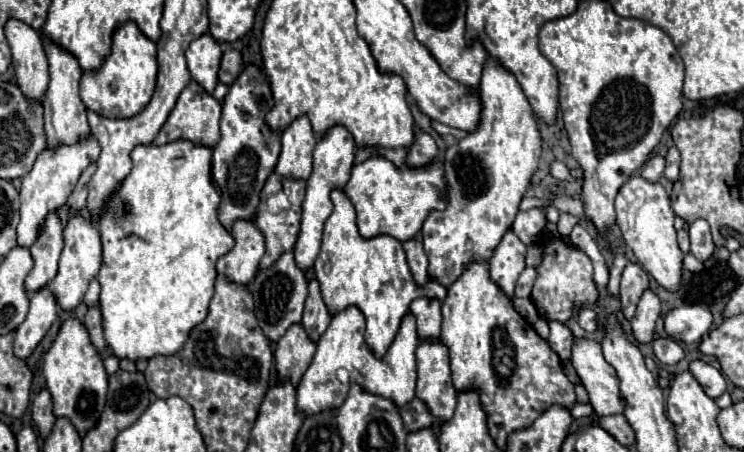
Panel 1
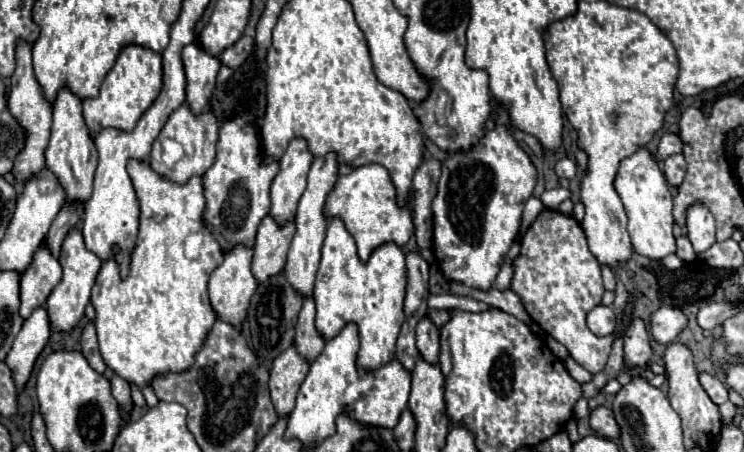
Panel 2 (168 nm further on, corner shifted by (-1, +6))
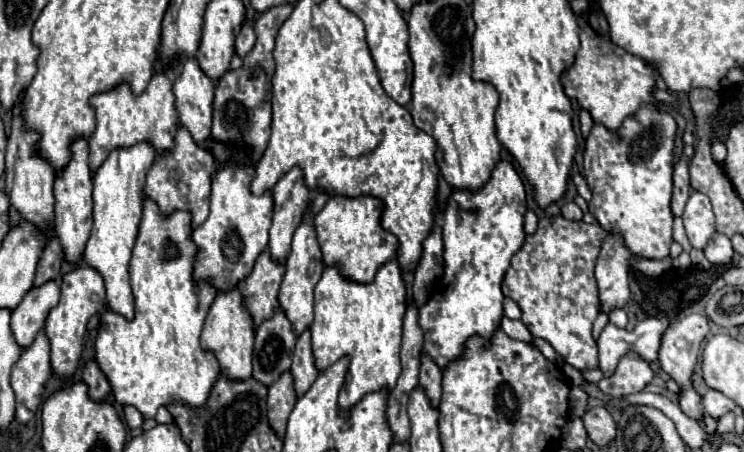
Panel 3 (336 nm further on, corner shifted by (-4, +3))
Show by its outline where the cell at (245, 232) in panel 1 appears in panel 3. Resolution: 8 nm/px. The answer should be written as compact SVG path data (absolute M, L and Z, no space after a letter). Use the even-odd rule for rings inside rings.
M234 287L228 295L218 295L208 311L204 331L202 331L202 349L212 351L218 359L220 373L232 381L244 381L252 375L252 343L254 343L254 325L242 303L240 289Z

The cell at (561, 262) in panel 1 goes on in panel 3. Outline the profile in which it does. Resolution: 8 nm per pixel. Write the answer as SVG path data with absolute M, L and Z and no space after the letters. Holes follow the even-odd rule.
M558 215L558 217L544 217L544 219L540 219L536 233L534 233L534 235L528 235L528 237L524 239L524 245L522 245L520 251L512 257L512 265L510 265L510 269L506 271L504 279L502 279L502 293L508 295L512 301L516 301L516 305L518 305L520 311L522 311L522 323L528 327L528 331L532 331L534 337L540 337L540 339L548 341L548 343L556 349L556 353L562 355L562 359L564 359L568 365L576 367L576 369L596 369L596 367L598 367L598 347L596 347L596 341L592 339L592 323L594 323L594 319L596 319L598 313L600 313L600 301L596 299L594 265L596 265L596 259L598 259L602 241L604 241L606 237L608 237L608 231L604 231L598 223L588 225L588 223L584 223L584 221L568 221L568 219L564 219L562 215Z

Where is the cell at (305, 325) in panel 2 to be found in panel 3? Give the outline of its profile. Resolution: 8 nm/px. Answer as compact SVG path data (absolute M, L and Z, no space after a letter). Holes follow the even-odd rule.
M304 331L296 341L296 351L294 351L290 373L292 373L292 379L294 379L296 397L302 397L318 377L318 369L314 365L314 355L312 355L308 331Z

